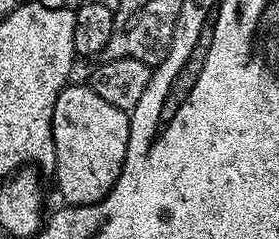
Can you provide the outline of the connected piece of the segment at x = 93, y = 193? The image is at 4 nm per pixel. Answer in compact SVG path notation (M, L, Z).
M90 85L63 87L54 101L52 140L56 154L56 187L65 204L85 207L102 201L118 181L128 148L129 112L102 101Z

